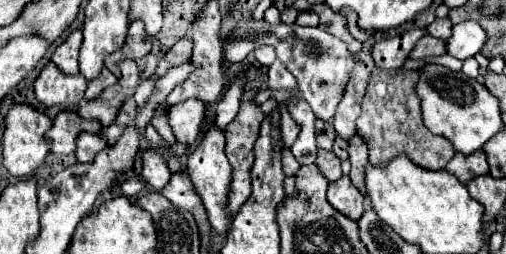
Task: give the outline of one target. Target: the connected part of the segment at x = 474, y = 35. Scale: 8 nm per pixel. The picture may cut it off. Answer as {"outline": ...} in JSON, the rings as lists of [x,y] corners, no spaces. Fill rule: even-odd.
{"outline":[[[472,20],[460,22],[454,26],[452,36],[448,38],[448,54],[458,60],[472,58],[482,50],[486,40],[488,36],[478,22],[472,22]]]}

